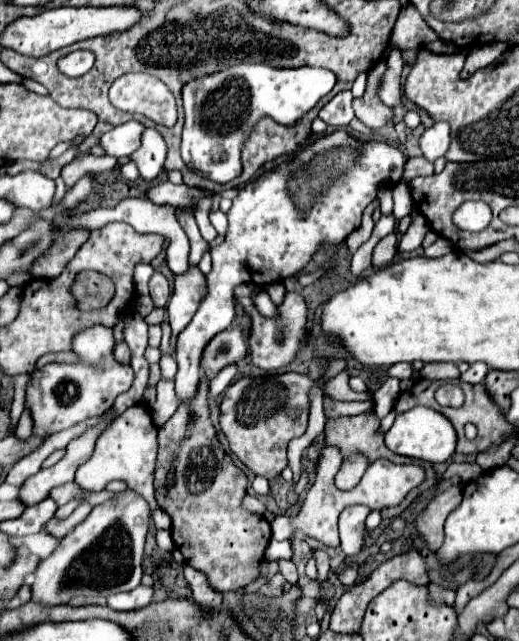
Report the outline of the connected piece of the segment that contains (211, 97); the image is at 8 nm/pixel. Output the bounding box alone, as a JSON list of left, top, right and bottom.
[181,63,337,183]

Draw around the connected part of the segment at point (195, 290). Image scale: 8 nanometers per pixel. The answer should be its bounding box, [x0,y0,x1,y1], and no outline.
[167,267,205,349]

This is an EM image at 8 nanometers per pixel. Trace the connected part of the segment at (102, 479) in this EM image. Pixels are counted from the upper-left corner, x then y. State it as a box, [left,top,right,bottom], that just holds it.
[75,405,157,511]

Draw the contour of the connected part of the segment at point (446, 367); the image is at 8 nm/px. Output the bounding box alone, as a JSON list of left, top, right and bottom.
[421,363,459,379]

